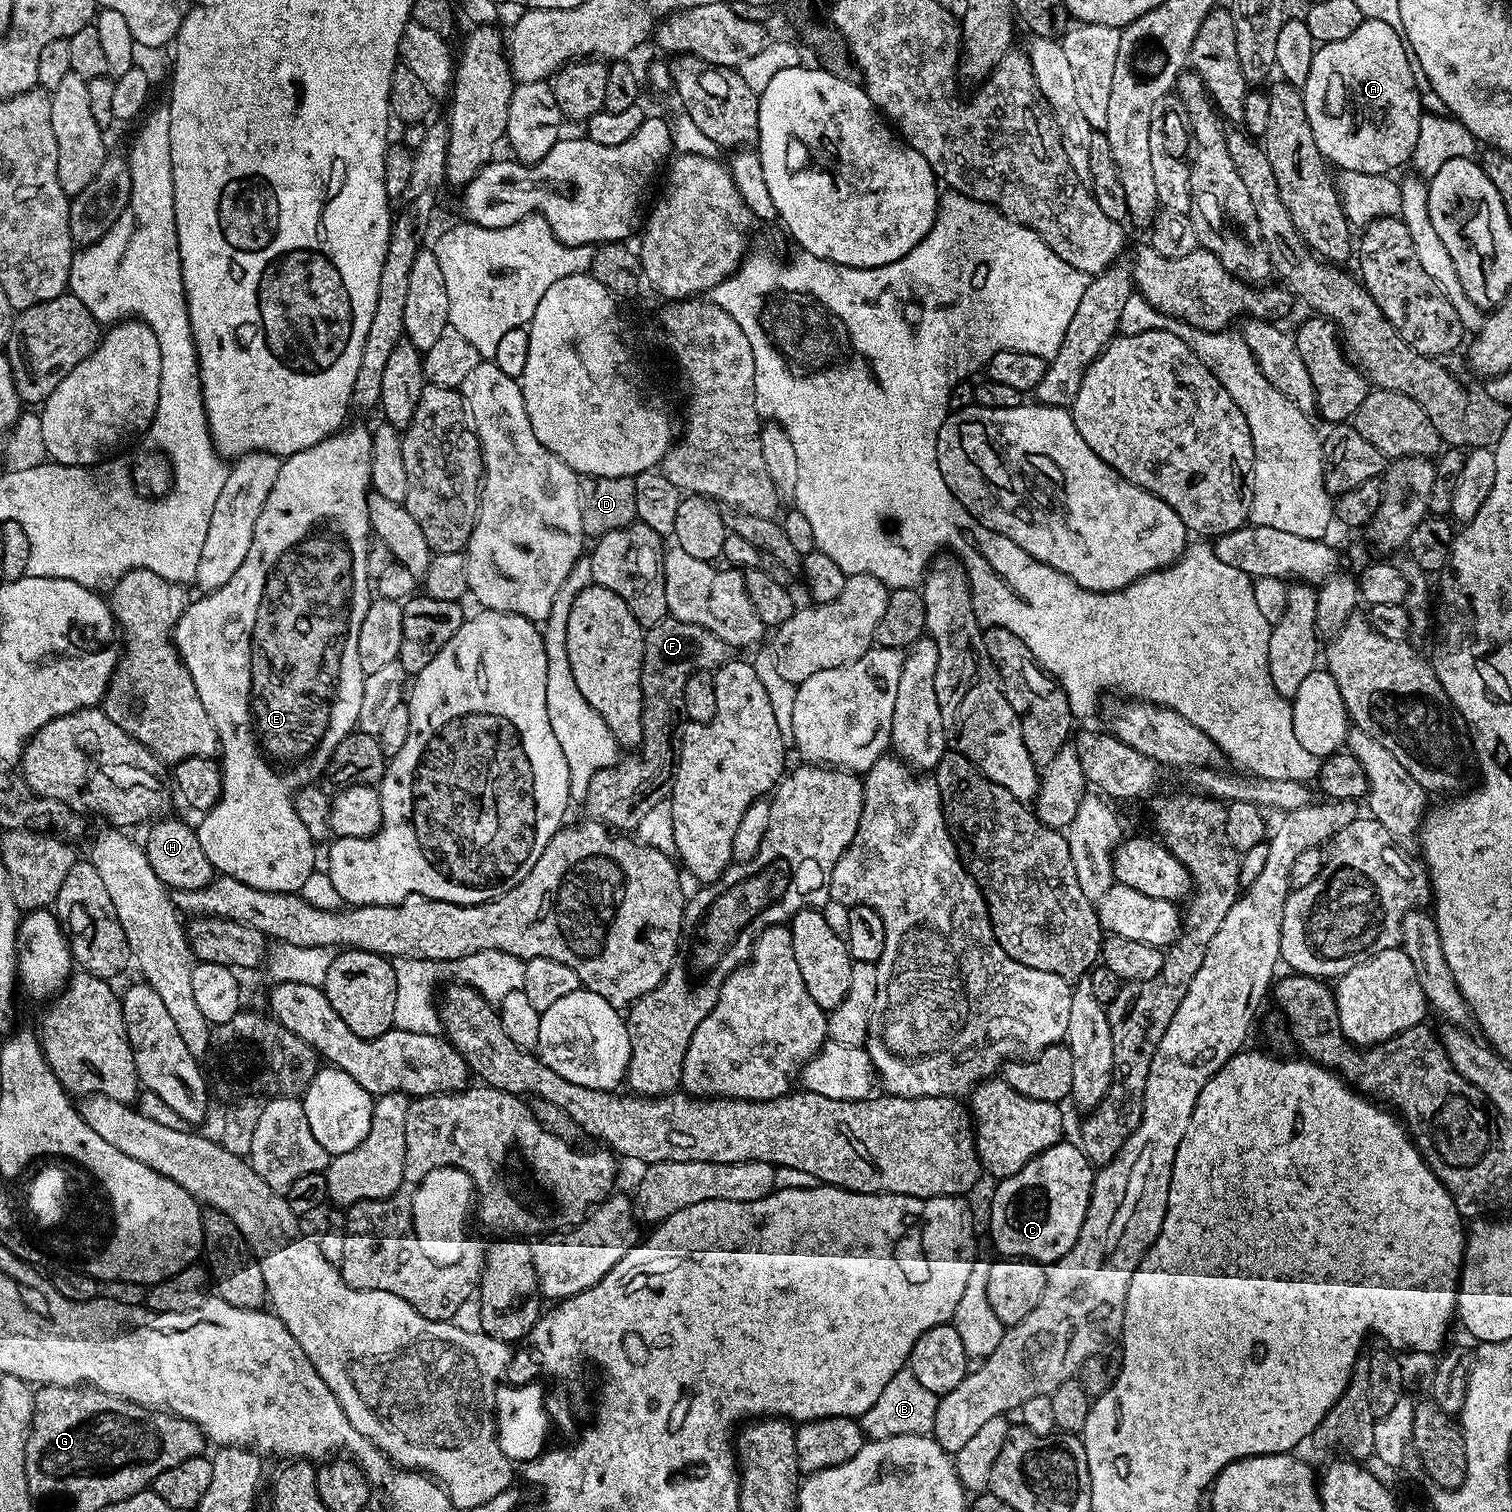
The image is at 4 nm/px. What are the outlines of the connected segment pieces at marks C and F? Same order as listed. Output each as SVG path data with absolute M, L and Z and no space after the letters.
M1061 1142L1038 1154L1022 1170L1003 1177L992 1196L988 1228L999 1255L1018 1260L1037 1260L1051 1266L1074 1246L1086 1218L1092 1193L1094 1165L1075 1143Z
M665 618L644 633L644 661L640 667L640 685L642 686L642 726L644 727L644 742L638 749L640 755L640 768L620 768L613 766L603 768L594 774L590 780L590 790L582 802L587 815L601 824L608 825L613 830L628 834L639 829L642 818L654 810L654 806L665 803L672 794L672 778L676 775L676 762L678 759L678 748L674 743L674 733L681 727L682 713L684 711L684 687L686 678L695 672L706 672L715 670L730 658L728 644L718 638L710 630L702 626L687 624L681 620Z

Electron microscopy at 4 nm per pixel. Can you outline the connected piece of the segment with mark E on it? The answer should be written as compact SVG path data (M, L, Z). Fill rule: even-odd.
M366 427L341 430L334 436L328 436L322 442L310 445L306 450L295 452L281 463L278 479L274 482L274 490L270 490L270 498L266 498L266 506L262 506L262 514L258 514L258 522L254 526L254 538L250 542L250 550L246 554L246 562L238 566L234 578L226 582L216 592L201 595L201 600L193 599L188 609L180 613L180 621L176 624L174 643L180 653L184 665L194 678L194 686L198 690L198 698L202 698L202 706L206 706L206 714L210 722L214 722L216 733L220 739L218 763L222 778L220 800L209 812L203 813L200 826L195 829L198 841L206 852L206 857L213 864L217 873L238 878L238 882L246 882L246 886L254 886L267 892L299 893L300 888L310 878L317 867L317 845L304 832L302 818L296 816L294 799L301 788L315 785L319 776L328 771L328 759L334 754L338 742L346 738L358 722L358 709L362 707L362 690L365 674L358 662L358 636L362 620L367 608L374 599L374 588L368 574L368 546L372 536L372 527L368 517L368 498L372 486L370 464L372 462L372 434Z

